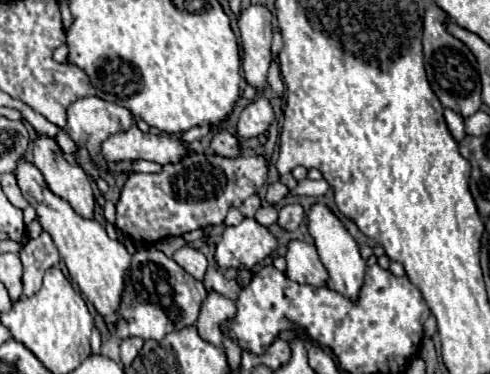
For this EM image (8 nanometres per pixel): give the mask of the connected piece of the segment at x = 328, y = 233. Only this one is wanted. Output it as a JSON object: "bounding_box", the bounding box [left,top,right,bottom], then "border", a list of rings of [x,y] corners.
{"bounding_box":[309,203,365,303],"border":[[[317,203],[309,209],[309,233],[315,239],[315,247],[319,251],[319,257],[329,271],[329,287],[343,293],[351,303],[359,301],[359,289],[363,287],[363,277],[365,277],[365,261],[359,255],[359,247],[353,241],[353,237],[347,233],[347,229],[341,225],[341,221],[323,205]]]}

